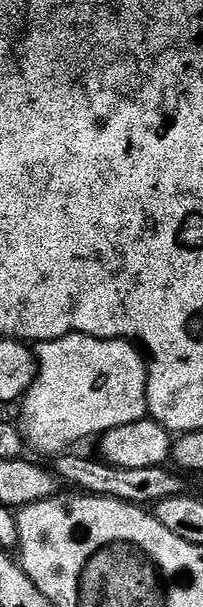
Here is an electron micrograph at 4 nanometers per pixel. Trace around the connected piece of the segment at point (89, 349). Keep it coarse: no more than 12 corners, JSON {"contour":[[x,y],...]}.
{"contour":[[75,332],[37,348],[25,440],[49,458],[148,415],[147,364]]}

